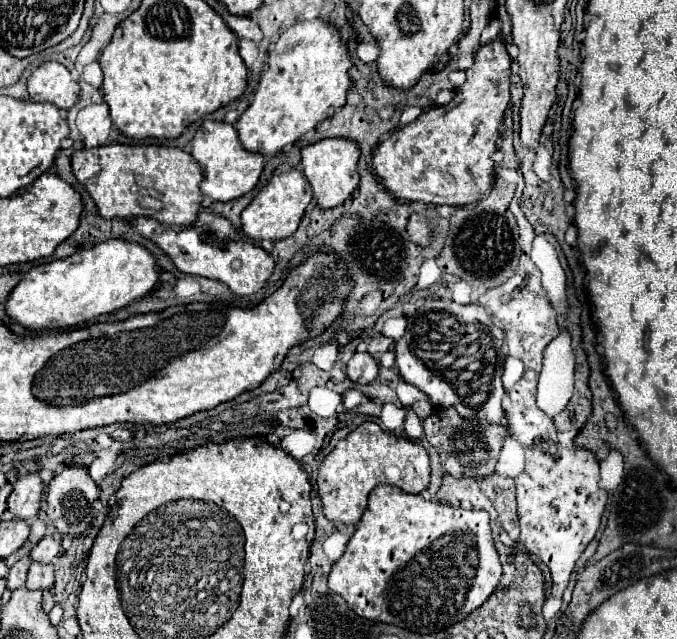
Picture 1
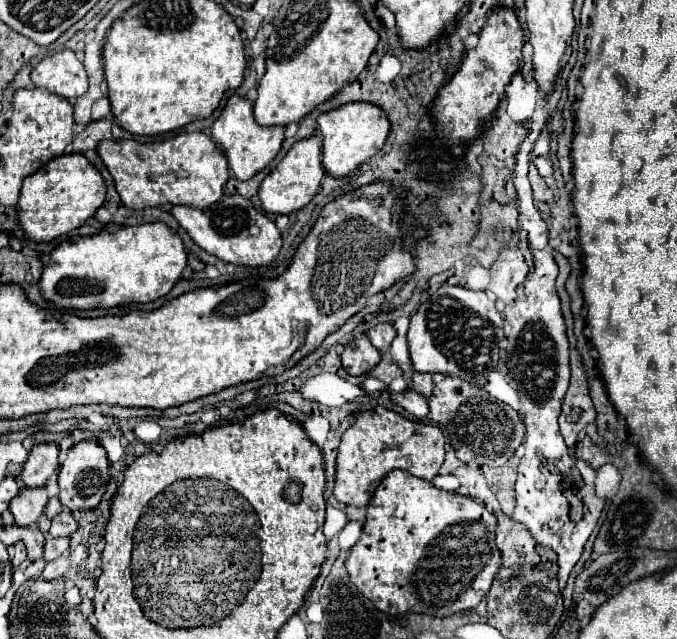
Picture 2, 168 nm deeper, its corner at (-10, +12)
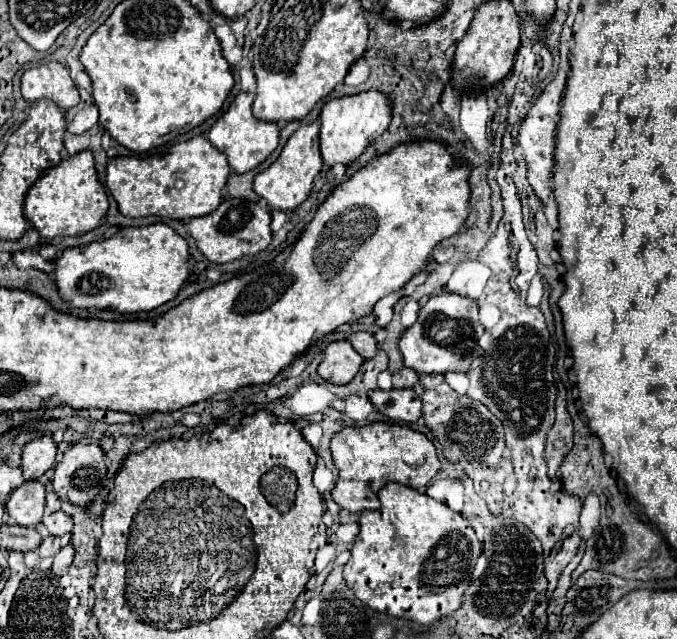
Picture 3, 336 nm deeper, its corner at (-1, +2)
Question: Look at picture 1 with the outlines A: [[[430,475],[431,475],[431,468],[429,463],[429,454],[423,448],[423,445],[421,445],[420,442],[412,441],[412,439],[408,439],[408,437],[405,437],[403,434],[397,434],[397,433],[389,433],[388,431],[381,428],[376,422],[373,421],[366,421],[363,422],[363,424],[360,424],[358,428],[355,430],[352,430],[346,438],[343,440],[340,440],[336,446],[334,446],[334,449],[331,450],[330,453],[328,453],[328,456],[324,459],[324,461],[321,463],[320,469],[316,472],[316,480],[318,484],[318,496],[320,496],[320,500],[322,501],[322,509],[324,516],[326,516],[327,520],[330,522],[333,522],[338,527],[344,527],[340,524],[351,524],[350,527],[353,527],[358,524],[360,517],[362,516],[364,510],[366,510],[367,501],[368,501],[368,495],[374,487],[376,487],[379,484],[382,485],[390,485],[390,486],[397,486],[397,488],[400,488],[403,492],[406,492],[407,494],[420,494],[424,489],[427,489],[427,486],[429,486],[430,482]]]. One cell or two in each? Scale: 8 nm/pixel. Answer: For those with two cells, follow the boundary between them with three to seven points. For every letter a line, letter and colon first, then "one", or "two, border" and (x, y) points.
A: one

